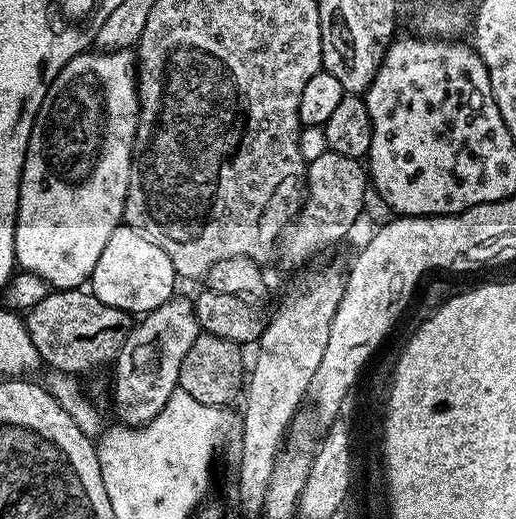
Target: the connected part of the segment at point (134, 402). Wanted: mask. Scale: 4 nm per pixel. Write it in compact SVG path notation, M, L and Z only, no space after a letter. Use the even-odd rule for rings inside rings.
M174 295L163 307L155 307L136 322L115 362L113 409L122 426L145 425L159 415L171 393L179 388L179 367L183 367L183 358L200 333L195 307L188 296Z

